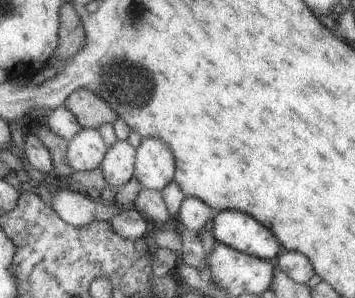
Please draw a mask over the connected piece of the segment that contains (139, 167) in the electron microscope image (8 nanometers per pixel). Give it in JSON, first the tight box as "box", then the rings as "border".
{"box":[134,136,176,190],"border":[[[144,136],[135,149],[134,178],[142,189],[162,190],[173,180],[176,170],[170,146],[156,138]]]}

